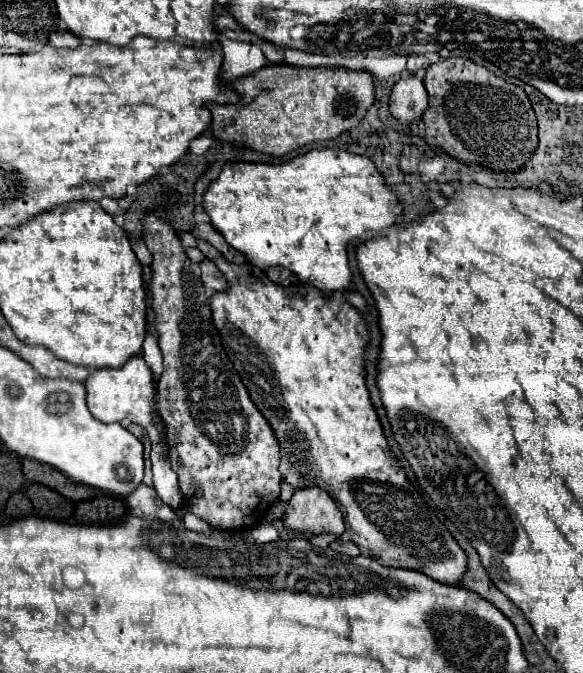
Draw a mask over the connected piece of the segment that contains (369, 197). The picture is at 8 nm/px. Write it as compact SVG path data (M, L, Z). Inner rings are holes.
M314 149L314 151L308 151L304 155L298 155L286 163L224 163L218 179L214 179L206 193L204 193L204 211L208 213L210 217L210 223L212 227L216 227L216 231L238 251L242 251L248 261L260 269L268 269L272 265L282 265L286 269L290 269L292 273L298 275L298 279L302 283L308 283L308 285L314 285L318 289L322 289L324 293L330 293L330 291L342 291L342 289L350 289L352 287L352 273L350 273L350 267L348 267L348 257L346 257L346 245L352 237L364 233L366 229L374 229L374 231L380 231L380 229L386 229L390 227L392 223L396 223L396 217L402 213L400 207L396 207L396 195L388 189L388 185L384 183L380 171L374 167L374 163L368 159L368 157L362 157L362 155L356 155L356 153L350 153L350 151L342 151L342 149Z

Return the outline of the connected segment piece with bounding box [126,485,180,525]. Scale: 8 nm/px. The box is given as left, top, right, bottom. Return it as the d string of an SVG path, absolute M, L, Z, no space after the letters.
M140 485L134 493L130 493L126 497L126 505L130 511L134 513L142 513L146 517L154 517L154 519L162 519L168 523L178 523L178 513L174 509L170 509L152 487Z

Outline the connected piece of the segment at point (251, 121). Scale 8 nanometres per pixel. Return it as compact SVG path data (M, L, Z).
M270 63L256 73L230 83L242 101L236 105L208 105L212 109L210 131L216 139L242 141L248 147L284 155L296 147L334 139L354 129L374 103L374 79L368 71L344 67L296 67Z

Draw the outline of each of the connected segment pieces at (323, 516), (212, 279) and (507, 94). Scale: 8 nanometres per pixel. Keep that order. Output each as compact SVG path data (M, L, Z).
M318 487L296 489L282 521L286 529L280 533L280 539L288 539L288 531L334 533L336 537L344 533L344 517L340 509L334 499Z
M210 259L200 261L200 279L202 279L204 287L208 287L212 291L224 291L226 289L224 275L218 271L218 267Z
M446 57L432 63L426 71L424 85L430 105L424 111L424 139L466 163L478 163L500 171L518 171L538 145L536 115L528 95L520 87L508 87L486 67L472 59Z

